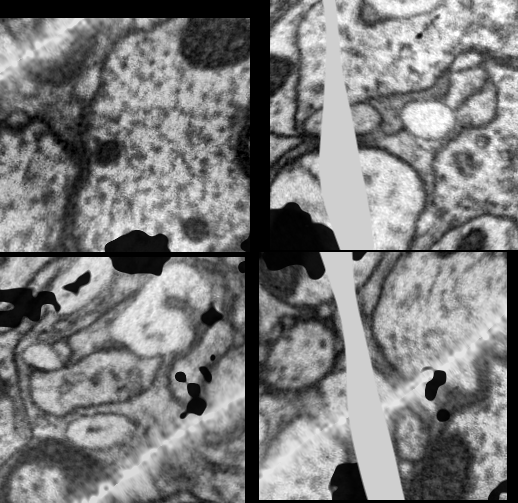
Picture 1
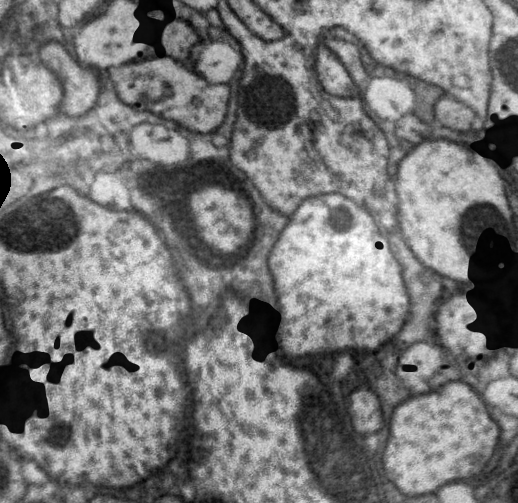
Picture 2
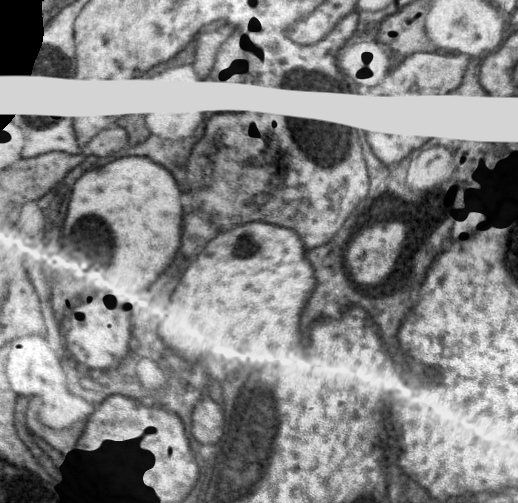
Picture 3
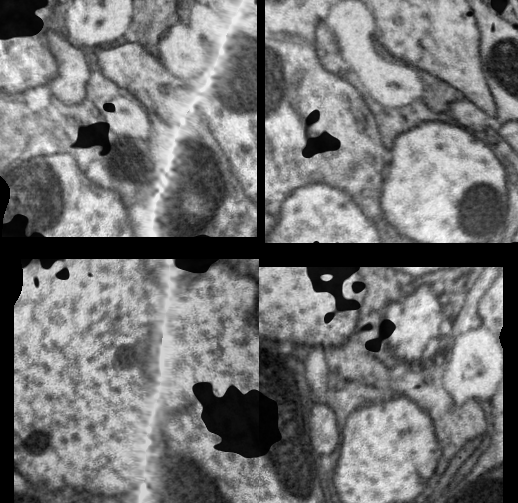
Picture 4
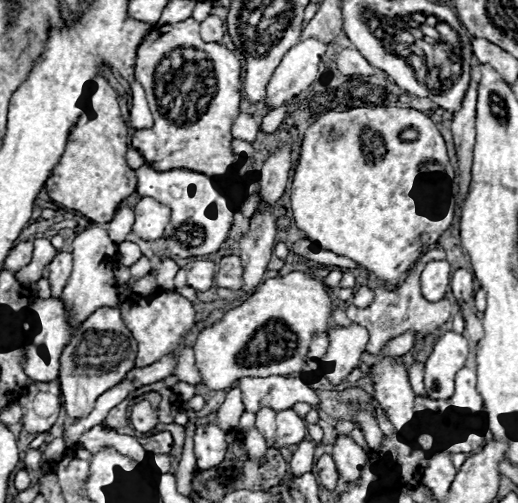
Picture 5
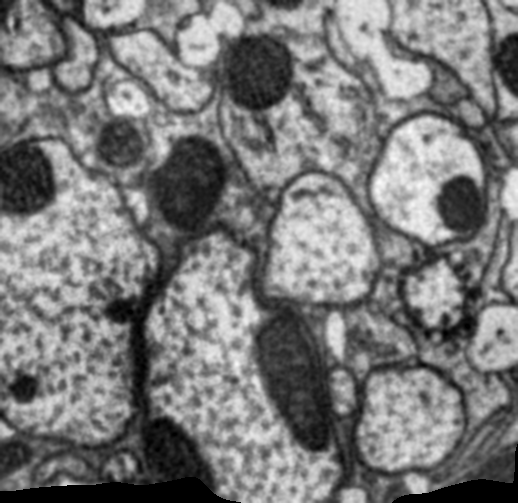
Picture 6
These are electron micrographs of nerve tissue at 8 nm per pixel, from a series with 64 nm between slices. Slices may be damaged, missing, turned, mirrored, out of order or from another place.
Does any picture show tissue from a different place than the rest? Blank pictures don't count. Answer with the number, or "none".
5

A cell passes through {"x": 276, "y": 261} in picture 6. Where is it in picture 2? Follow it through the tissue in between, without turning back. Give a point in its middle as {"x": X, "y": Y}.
{"x": 337, "y": 287}

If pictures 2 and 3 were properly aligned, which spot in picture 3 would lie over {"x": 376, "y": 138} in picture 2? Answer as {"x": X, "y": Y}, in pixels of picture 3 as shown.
{"x": 201, "y": 159}

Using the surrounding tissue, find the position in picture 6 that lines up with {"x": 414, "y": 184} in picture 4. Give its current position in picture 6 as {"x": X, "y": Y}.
{"x": 400, "y": 179}

